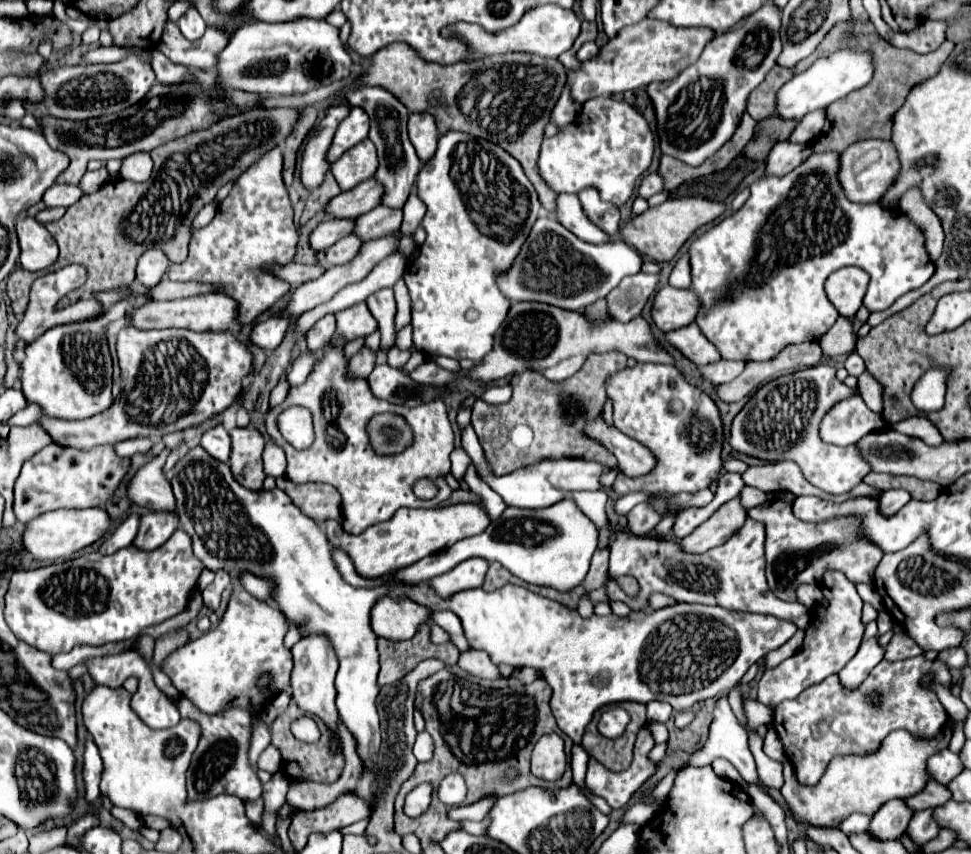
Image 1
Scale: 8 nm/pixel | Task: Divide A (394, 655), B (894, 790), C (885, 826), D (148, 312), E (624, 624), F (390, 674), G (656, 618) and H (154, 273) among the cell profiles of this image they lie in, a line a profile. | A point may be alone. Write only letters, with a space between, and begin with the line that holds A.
A F
B
C
D
E G
H

